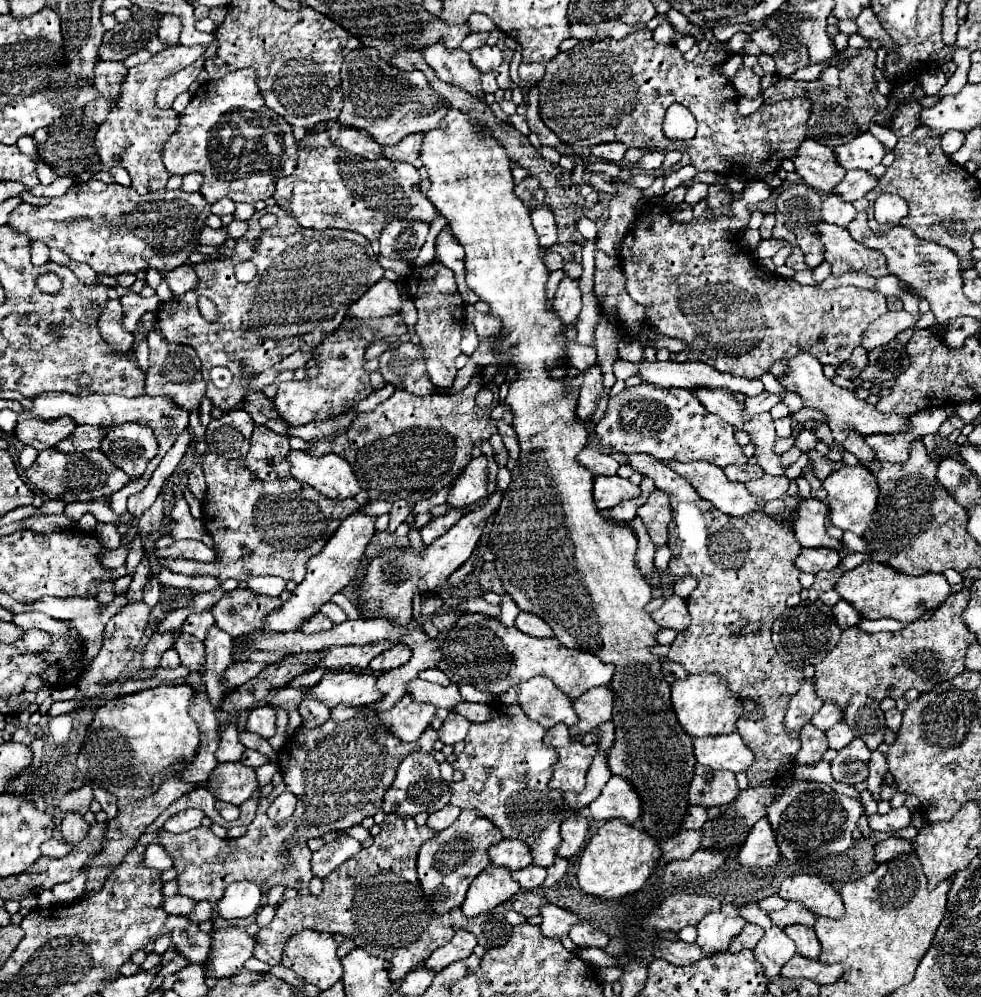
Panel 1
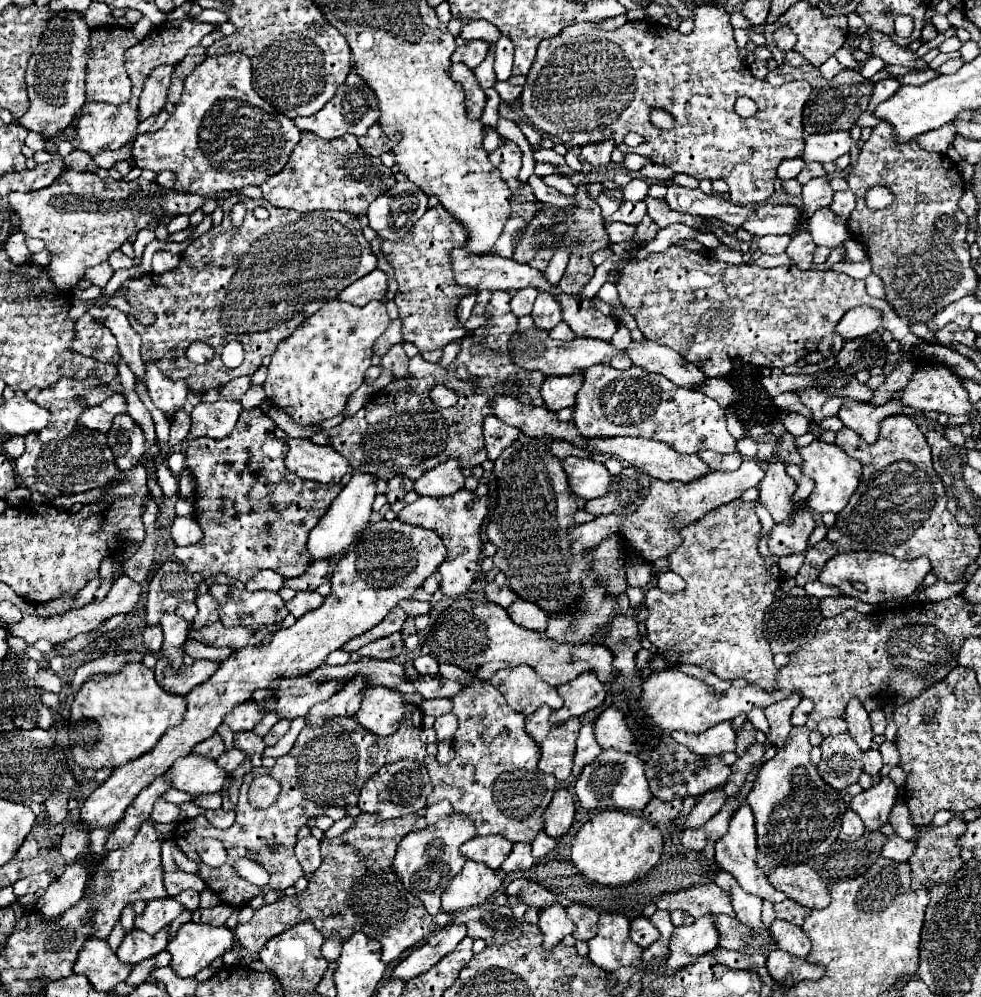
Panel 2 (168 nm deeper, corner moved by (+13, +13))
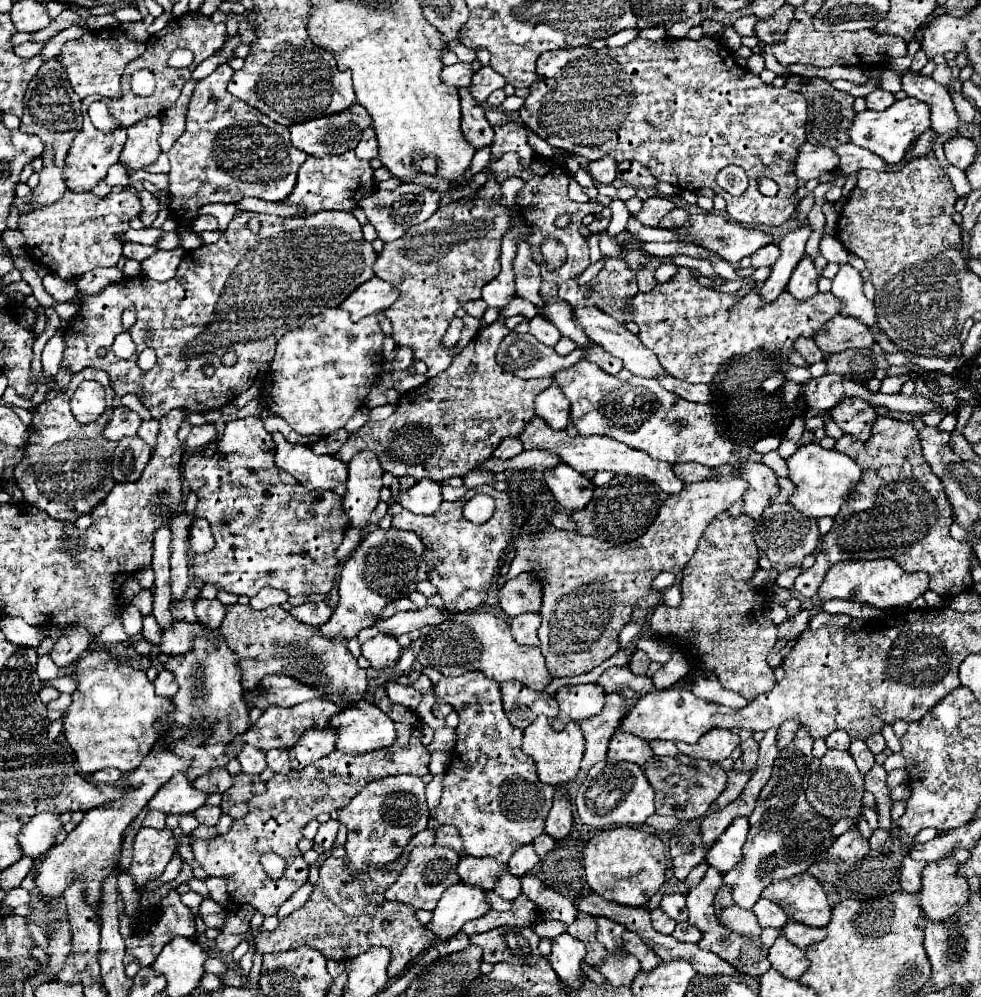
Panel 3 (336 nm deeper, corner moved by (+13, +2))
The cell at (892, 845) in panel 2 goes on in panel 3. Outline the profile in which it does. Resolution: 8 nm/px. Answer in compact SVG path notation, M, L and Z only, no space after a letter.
M911 857L903 859L901 867L901 887L907 893L917 893L921 891L921 871L927 863L925 861L913 861Z

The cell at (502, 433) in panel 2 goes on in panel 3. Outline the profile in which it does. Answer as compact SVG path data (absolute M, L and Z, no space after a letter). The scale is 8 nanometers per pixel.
M509 437L507 441L501 441L499 447L493 451L493 457L499 457L499 459L511 459L515 455L519 455L523 451L523 445L517 437Z

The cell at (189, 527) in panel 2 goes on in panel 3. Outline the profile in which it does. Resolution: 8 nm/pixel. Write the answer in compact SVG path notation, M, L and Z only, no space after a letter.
M197 519L193 523L189 543L191 543L193 553L207 553L207 551L213 549L215 539L213 539L213 533L209 529L209 521L207 519Z

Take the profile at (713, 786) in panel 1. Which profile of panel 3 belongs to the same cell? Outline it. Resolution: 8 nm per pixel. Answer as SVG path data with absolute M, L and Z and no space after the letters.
M687 755L655 757L645 765L645 775L655 791L655 813L673 815L679 821L693 821L703 817L727 783L727 773L719 763L707 759L691 759Z

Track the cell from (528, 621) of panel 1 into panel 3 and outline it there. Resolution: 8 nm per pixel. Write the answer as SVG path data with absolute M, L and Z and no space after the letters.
M523 613L515 619L511 619L511 633L513 633L515 641L537 647L539 645L539 639L537 639L539 621L541 621L539 613Z

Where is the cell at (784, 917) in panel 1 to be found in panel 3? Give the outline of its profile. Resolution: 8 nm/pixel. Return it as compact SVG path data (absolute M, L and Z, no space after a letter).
M787 921L787 925L783 927L783 935L793 943L797 945L799 949L807 949L809 945L813 943L819 943L825 939L827 935L827 929L821 927L821 929L813 929L813 927L805 927L801 923L795 923L795 921Z

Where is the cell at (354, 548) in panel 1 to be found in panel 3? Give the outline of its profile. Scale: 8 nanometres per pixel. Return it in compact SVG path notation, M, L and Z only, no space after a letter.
M371 449L355 453L355 457L349 461L349 479L343 505L347 509L351 527L363 529L369 523L369 517L379 503L379 491L383 487L381 477L383 469Z

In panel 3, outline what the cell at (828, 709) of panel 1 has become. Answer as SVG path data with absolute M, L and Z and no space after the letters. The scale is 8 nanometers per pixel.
M787 721L787 723L783 723L783 725L777 729L777 747L779 747L779 749L783 749L785 745L791 743L791 739L795 737L799 725L801 725L799 721Z

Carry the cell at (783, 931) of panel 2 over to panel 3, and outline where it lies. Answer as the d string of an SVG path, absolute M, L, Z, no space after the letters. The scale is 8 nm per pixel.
M783 935L777 937L773 947L769 949L767 959L771 963L771 969L775 969L783 977L791 977L791 979L799 979L809 969L805 951L791 945Z

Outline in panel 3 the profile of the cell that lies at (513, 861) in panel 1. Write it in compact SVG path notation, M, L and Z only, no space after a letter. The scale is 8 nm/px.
M463 857L459 861L457 873L463 883L491 891L499 877L507 871L507 865L499 865L493 857Z

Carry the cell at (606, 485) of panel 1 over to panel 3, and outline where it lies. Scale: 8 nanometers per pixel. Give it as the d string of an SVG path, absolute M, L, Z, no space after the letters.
M557 463L553 469L545 471L543 475L555 501L569 511L583 509L587 501L591 501L593 497L595 491L593 483L565 463Z

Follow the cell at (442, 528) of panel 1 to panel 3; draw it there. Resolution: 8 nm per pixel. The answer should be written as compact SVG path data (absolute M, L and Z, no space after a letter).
M483 485L483 493L491 495L495 499L495 515L485 523L485 525L475 525L475 523L469 523L465 517L463 517L463 505L465 502L471 499L477 489L468 490L465 499L459 499L459 501L443 501L441 503L441 509L437 509L433 515L413 515L409 511L401 511L399 515L393 517L393 527L397 529L405 529L405 531L413 531L425 545L425 549L429 553L435 553L435 579L431 579L431 573L429 573L429 581L437 587L437 593L441 595L441 599L445 601L445 607L453 613L463 613L463 611L471 611L475 609L477 605L481 605L489 593L489 587L491 587L491 579L495 575L495 571L499 569L501 561L503 561L503 555L509 547L509 541L511 541L511 535L513 535L513 513L511 513L511 499L507 493L501 493L497 491L493 485Z

